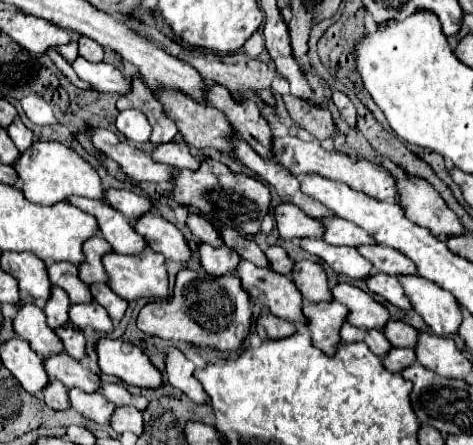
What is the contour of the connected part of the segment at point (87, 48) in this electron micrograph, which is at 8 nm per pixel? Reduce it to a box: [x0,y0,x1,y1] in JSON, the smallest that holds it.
[78,37,104,63]

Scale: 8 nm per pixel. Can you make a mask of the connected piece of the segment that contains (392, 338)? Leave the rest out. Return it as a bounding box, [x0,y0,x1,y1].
[382,319,418,349]

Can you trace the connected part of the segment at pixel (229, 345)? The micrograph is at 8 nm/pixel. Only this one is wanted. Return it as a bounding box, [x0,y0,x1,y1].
[136,269,252,351]

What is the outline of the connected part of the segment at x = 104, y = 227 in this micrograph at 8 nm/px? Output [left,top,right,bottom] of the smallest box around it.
[68,197,146,255]

